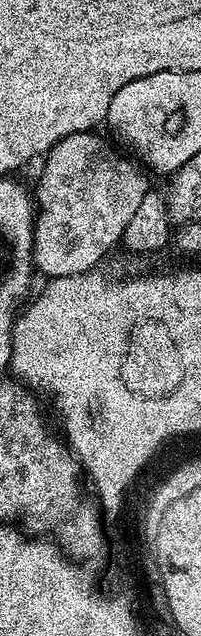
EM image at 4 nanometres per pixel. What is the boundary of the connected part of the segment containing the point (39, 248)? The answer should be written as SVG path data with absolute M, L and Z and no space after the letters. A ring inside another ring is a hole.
M81 131L66 135L44 156L39 184L33 187L33 202L37 208L33 257L36 272L40 276L75 276L96 268L106 253L118 246L127 223L149 190L142 168L95 134L93 131Z

